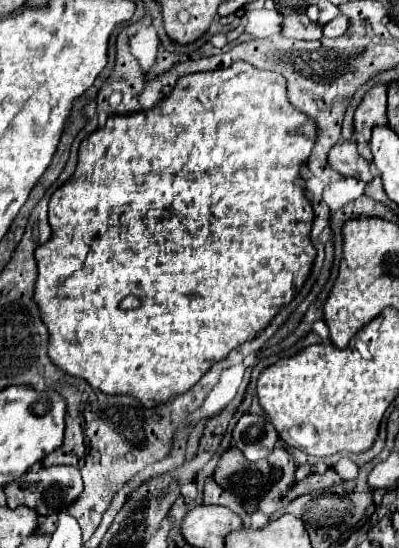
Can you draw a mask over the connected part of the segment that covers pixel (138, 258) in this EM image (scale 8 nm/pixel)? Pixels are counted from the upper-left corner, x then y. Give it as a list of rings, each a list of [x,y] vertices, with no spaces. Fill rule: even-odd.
[[[236,61],[228,69],[220,71],[184,75],[178,79],[172,93],[156,105],[156,109],[112,115],[104,127],[96,129],[82,141],[78,149],[78,167],[72,179],[50,197],[52,237],[44,245],[36,247],[38,279],[34,285],[34,301],[44,325],[48,327],[48,357],[54,365],[68,375],[86,379],[102,393],[132,395],[146,407],[152,407],[194,387],[214,363],[222,361],[234,347],[254,339],[272,321],[276,311],[294,299],[310,275],[316,249],[310,243],[314,219],[312,205],[304,197],[302,187],[296,187],[292,181],[300,175],[300,165],[308,159],[314,147],[316,125],[290,105],[284,85],[286,81],[280,73],[262,71],[244,61]],[[126,295],[136,295],[140,305],[130,311],[120,311],[118,303]]]

